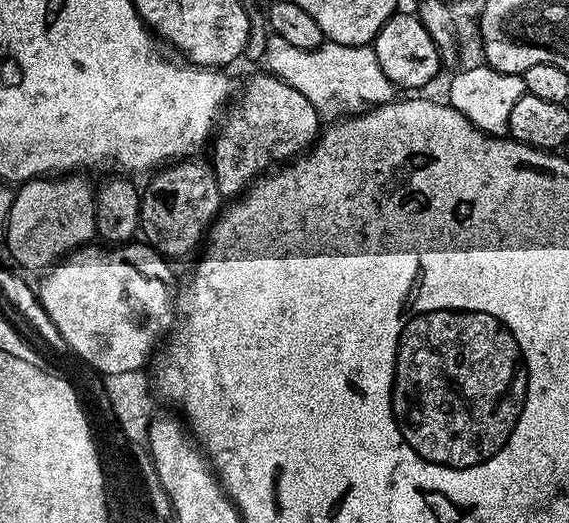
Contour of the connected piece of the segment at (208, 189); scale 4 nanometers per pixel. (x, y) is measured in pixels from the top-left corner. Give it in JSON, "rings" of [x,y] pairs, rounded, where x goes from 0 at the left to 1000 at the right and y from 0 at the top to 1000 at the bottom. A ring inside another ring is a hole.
{"rings":[[[315,304],[279,321],[262,340],[264,356],[248,363],[248,451],[257,451],[251,453],[255,467],[293,495],[327,491],[341,474],[346,478],[394,392],[394,380],[380,358],[374,314],[367,306],[341,306],[348,304]]]}

